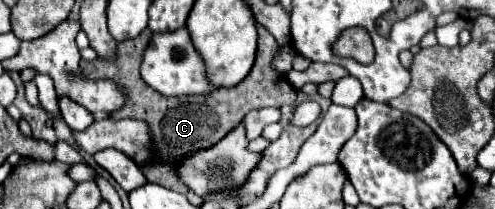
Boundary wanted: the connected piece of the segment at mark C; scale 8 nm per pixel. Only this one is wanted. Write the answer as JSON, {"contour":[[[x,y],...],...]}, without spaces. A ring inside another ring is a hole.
{"contour":[[[259,26],[257,30],[259,30],[257,60],[255,60],[249,76],[243,82],[239,82],[237,86],[219,88],[217,92],[213,92],[205,98],[165,98],[165,96],[157,94],[153,88],[145,86],[145,82],[141,82],[139,64],[141,64],[143,48],[149,44],[149,38],[151,38],[149,28],[145,28],[133,40],[117,42],[115,60],[97,58],[93,62],[81,62],[81,70],[85,72],[87,78],[91,78],[91,80],[111,78],[113,82],[117,82],[117,84],[121,84],[129,90],[125,106],[119,112],[111,114],[113,120],[137,118],[137,120],[145,120],[149,124],[151,134],[153,134],[153,142],[155,142],[155,152],[157,152],[157,162],[147,164],[143,168],[143,174],[149,182],[175,190],[175,164],[173,162],[177,158],[181,158],[189,152],[209,148],[209,146],[217,144],[217,140],[221,140],[227,132],[231,132],[245,118],[245,114],[253,108],[265,108],[265,106],[281,108],[283,104],[295,104],[295,98],[297,98],[295,88],[287,82],[287,78],[283,74],[279,74],[271,66],[273,58],[281,50],[279,44],[275,42],[275,38],[265,28]]]}

